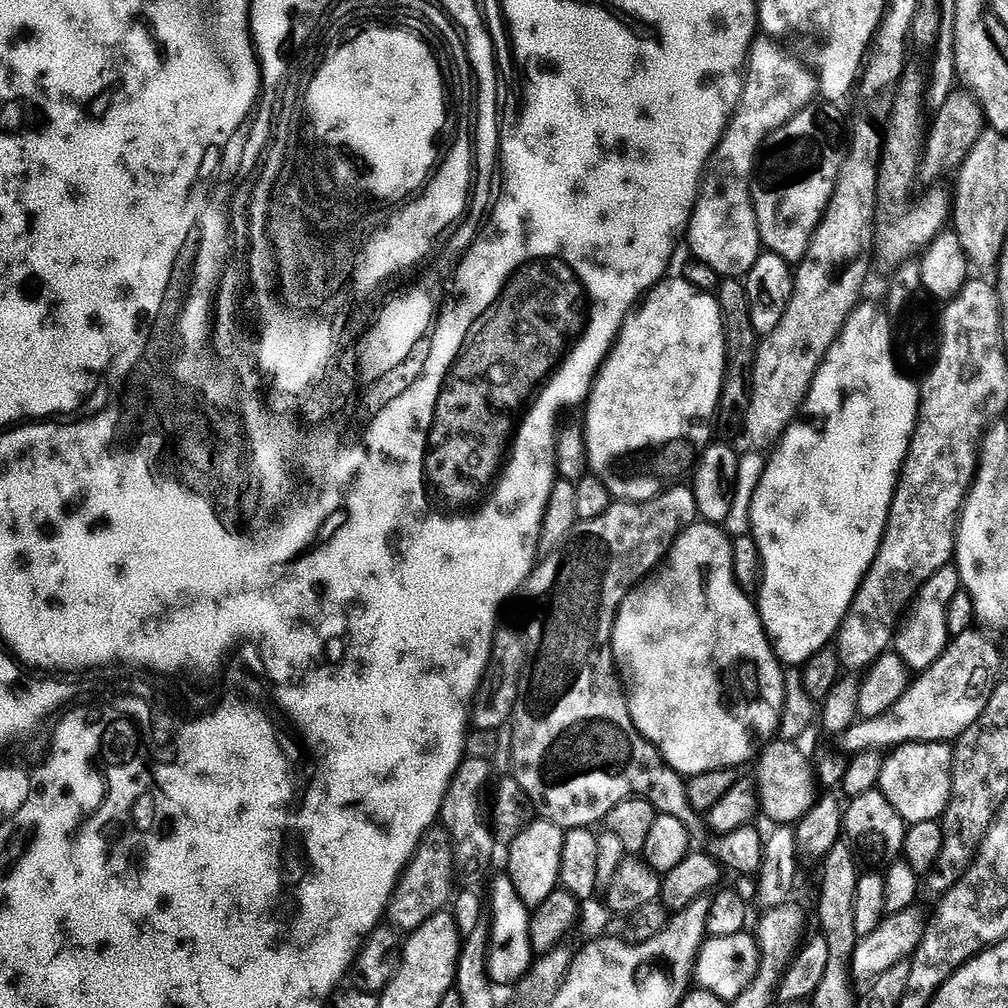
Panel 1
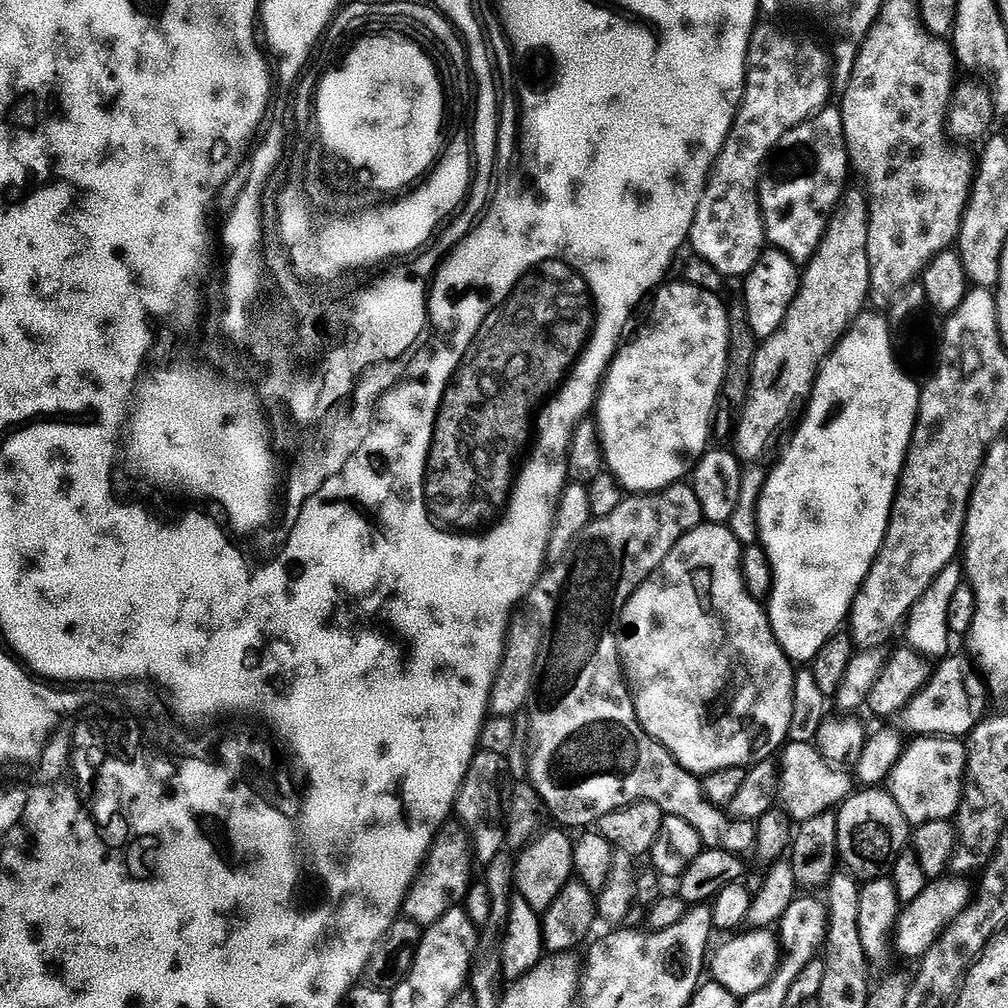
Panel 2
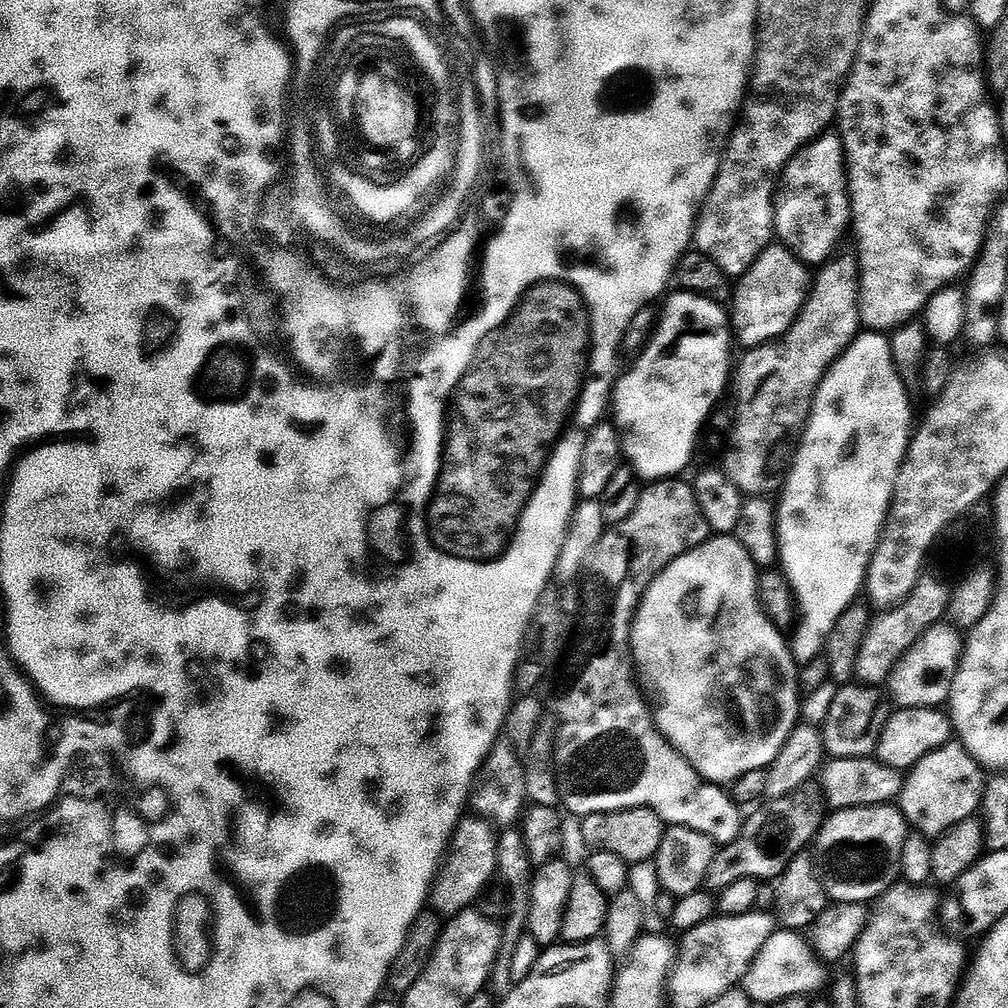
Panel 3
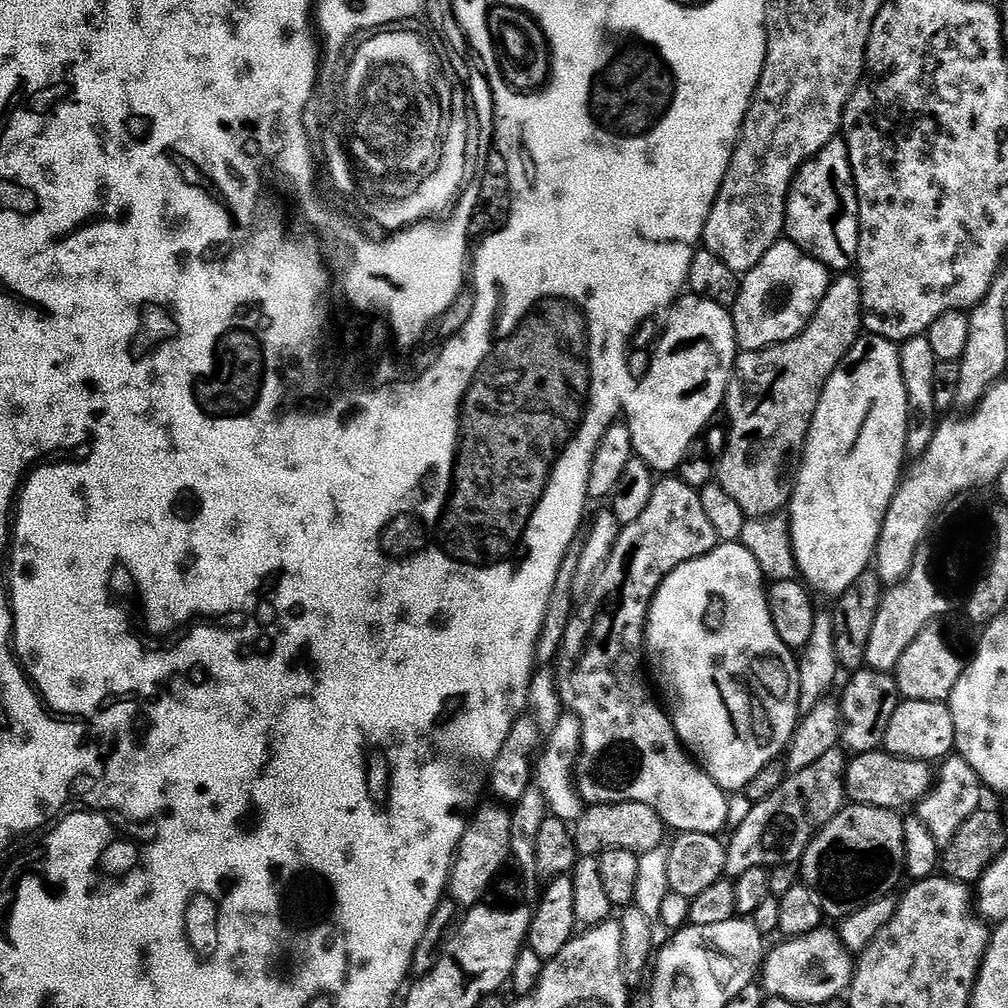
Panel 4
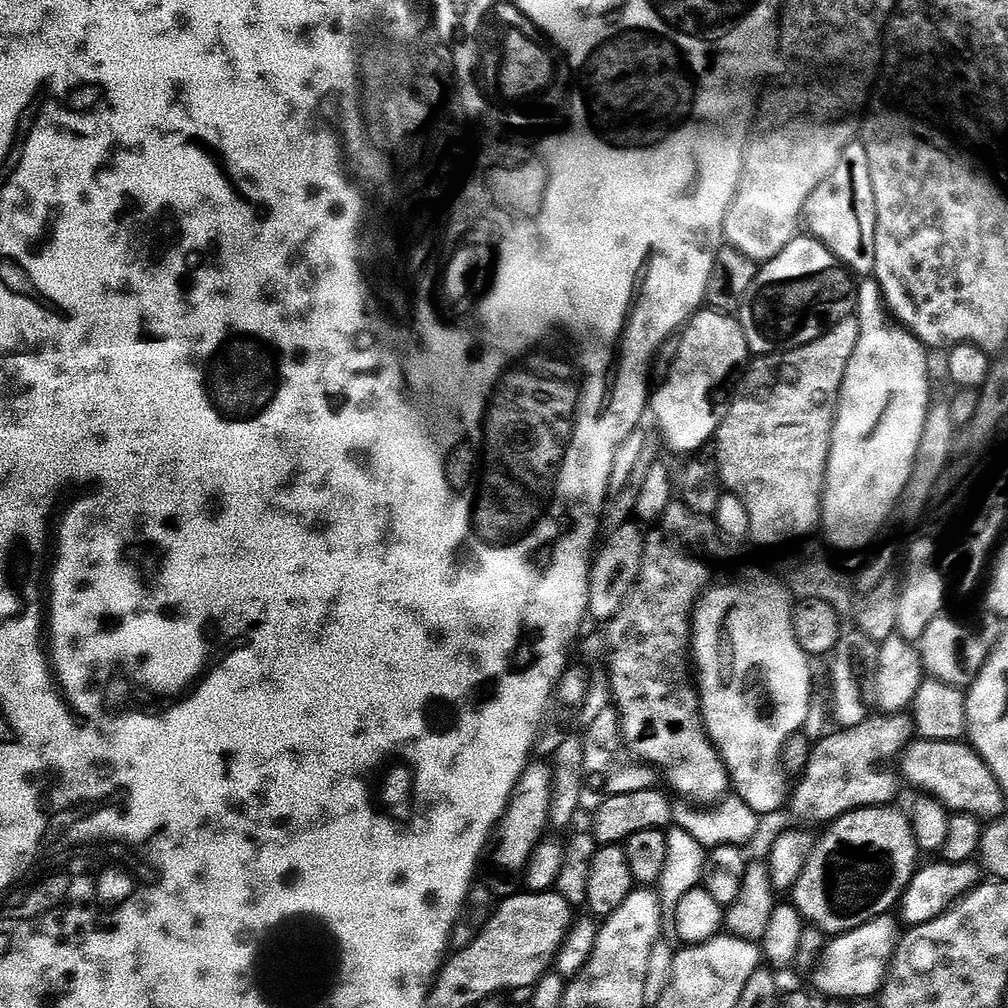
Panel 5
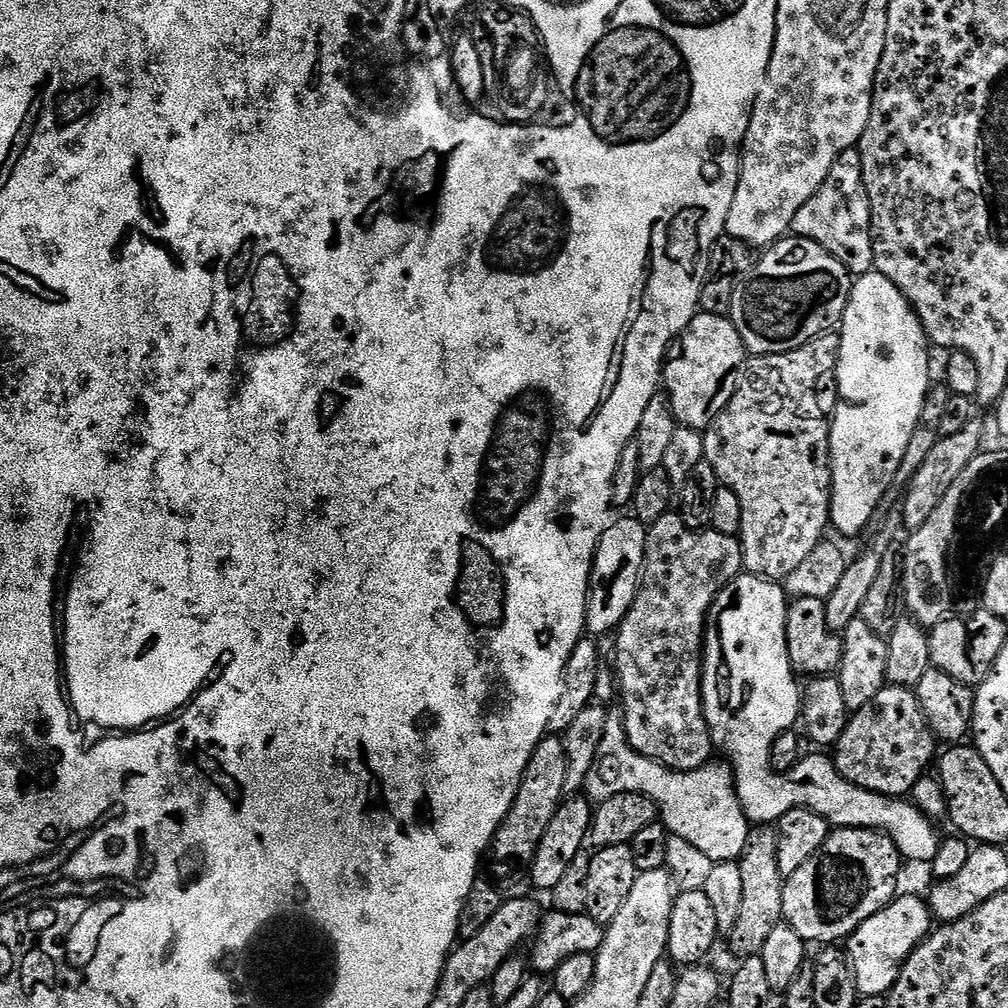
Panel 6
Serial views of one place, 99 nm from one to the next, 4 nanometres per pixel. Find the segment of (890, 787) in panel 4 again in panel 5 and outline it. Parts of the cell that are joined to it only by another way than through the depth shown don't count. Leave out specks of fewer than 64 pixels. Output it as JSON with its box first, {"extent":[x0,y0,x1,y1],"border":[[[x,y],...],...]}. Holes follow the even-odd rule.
{"extent":[899,739,1006,822],"border":[[[917,739],[905,747],[899,757],[899,775],[909,780],[921,793],[939,800],[946,809],[956,814],[967,814],[984,822],[1000,819],[1005,815],[1006,793],[976,749],[964,742],[934,742]]]}

